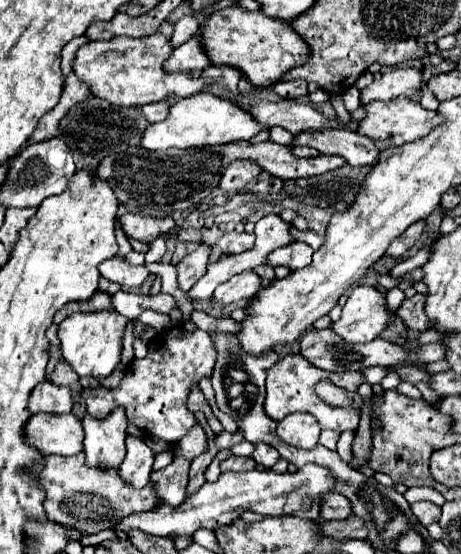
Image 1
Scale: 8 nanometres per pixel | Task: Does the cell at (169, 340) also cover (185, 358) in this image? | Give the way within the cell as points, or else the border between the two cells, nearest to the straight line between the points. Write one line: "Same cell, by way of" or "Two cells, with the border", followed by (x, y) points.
Same cell, by way of (188, 350)

